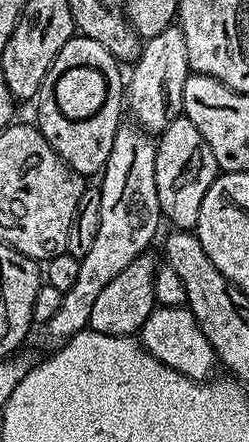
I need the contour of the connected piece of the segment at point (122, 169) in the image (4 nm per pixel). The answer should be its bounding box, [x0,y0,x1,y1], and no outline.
[44,121,164,345]

